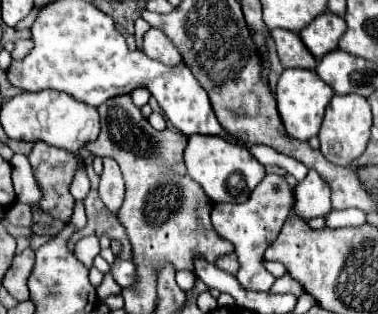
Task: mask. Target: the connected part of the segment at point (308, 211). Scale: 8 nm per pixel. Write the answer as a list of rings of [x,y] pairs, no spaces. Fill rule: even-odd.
[[[309,170],[307,178],[295,186],[295,208],[301,218],[325,216],[331,210],[329,184],[315,172]]]

